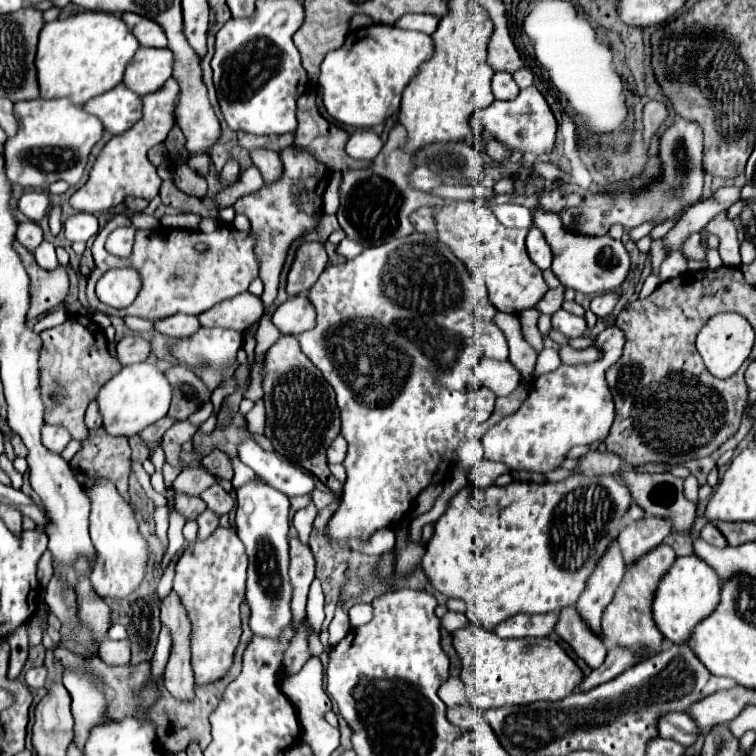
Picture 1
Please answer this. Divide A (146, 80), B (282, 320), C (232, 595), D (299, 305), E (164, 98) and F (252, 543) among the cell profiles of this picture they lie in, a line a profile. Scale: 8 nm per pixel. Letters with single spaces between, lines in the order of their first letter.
A
B D
C
E
F

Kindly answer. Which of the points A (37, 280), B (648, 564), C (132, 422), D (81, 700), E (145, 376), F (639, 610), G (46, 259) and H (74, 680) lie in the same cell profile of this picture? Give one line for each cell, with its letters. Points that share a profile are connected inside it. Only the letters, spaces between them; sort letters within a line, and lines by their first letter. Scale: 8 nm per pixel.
A
B F
C E
D H
G

